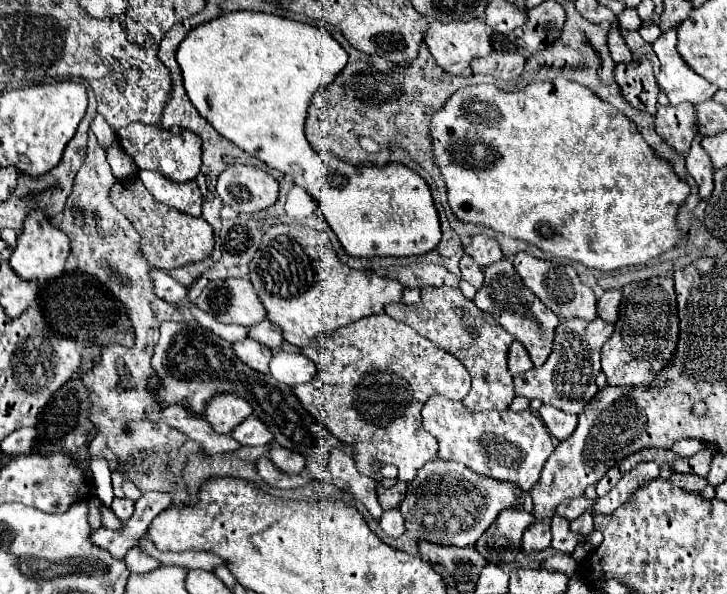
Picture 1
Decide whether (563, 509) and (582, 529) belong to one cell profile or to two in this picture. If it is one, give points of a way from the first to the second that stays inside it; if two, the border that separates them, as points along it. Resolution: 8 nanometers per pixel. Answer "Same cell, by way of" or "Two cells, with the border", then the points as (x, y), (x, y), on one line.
Two cells, with the border (570, 522), (577, 519), (577, 517), (580, 517), (585, 511), (592, 512)

